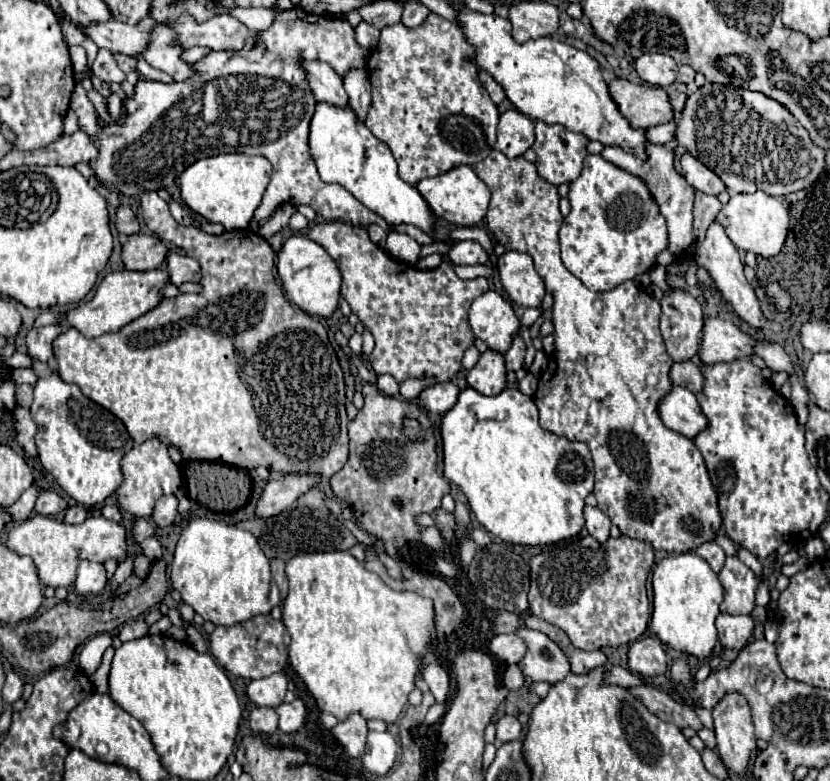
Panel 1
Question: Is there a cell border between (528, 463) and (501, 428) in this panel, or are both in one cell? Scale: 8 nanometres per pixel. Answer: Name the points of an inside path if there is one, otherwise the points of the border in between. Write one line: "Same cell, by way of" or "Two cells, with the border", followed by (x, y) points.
Same cell, by way of (510, 447)

